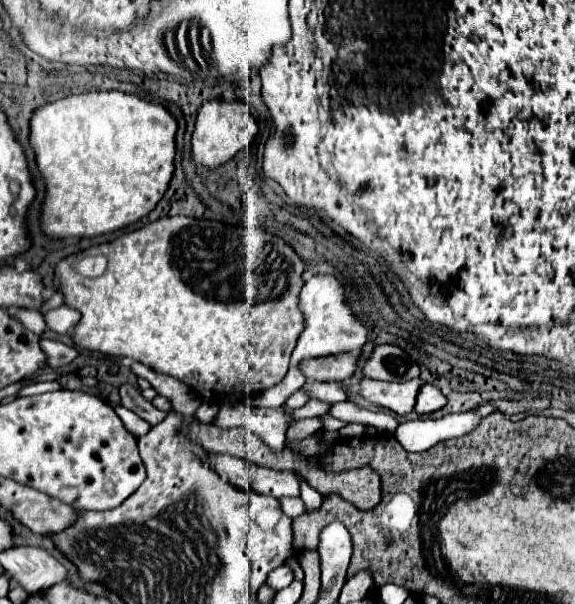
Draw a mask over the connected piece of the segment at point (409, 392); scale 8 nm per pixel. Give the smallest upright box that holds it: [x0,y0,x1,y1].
[358,377,422,415]

